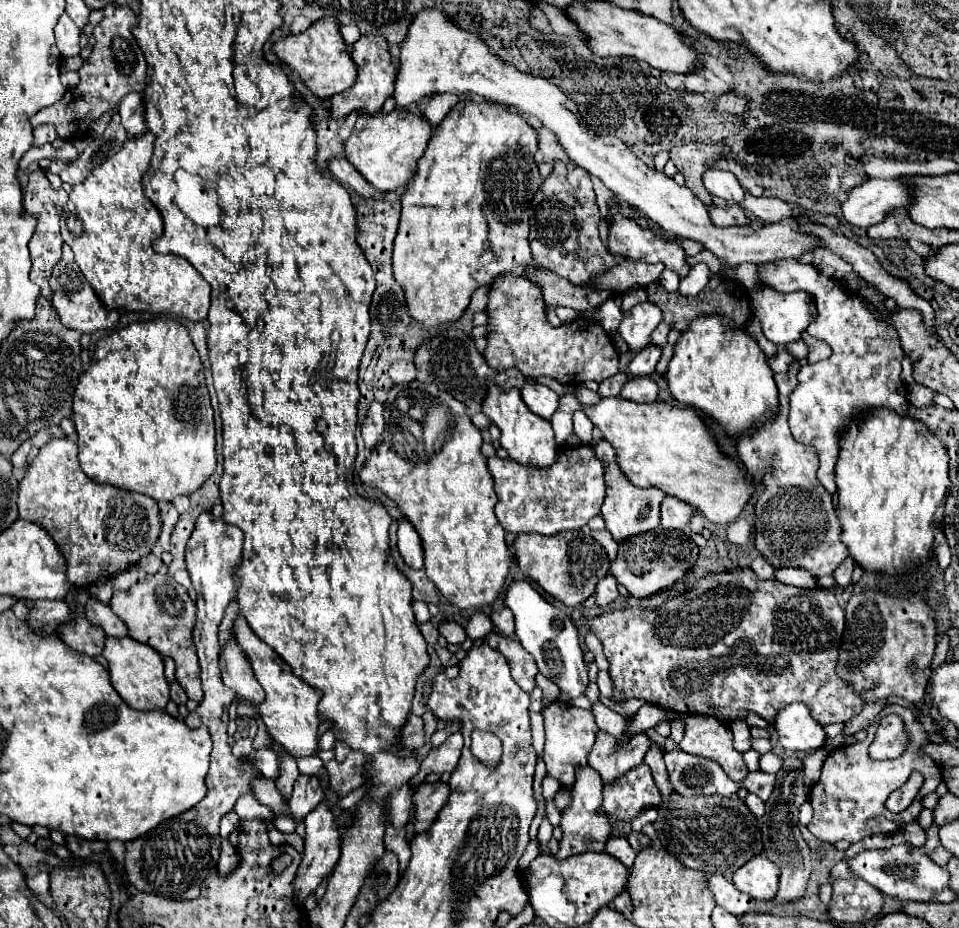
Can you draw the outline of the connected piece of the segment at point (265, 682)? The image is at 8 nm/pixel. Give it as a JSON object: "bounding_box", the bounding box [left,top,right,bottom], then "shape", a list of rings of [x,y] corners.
{"bounding_box":[234,615,320,757],"shape":[[[242,615],[234,619],[234,637],[236,637],[236,643],[242,647],[242,651],[246,653],[258,683],[266,691],[266,699],[260,705],[260,715],[262,715],[264,725],[268,727],[268,733],[274,737],[276,743],[284,745],[296,757],[314,755],[318,751],[316,733],[318,733],[320,721],[318,721],[316,707],[320,701],[320,693],[308,687],[302,679],[298,679],[292,673],[292,669],[276,655],[276,651],[256,637],[256,633],[250,629],[250,625],[246,623]]]}

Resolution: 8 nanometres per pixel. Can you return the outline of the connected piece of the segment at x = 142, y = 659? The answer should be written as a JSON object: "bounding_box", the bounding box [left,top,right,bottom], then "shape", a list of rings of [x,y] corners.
{"bounding_box":[102,637,170,711],"shape":[[[108,637],[102,655],[108,661],[112,687],[130,707],[144,709],[144,711],[166,709],[170,701],[170,691],[168,691],[168,679],[164,675],[164,661],[158,651],[134,641],[132,637]]]}

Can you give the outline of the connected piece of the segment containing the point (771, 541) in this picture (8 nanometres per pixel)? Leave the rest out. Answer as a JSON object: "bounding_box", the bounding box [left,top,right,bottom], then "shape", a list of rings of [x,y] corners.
{"bounding_box":[738,361,848,579],"shape":[[[792,361],[788,371],[774,375],[780,391],[780,413],[772,423],[758,427],[754,435],[740,437],[738,457],[744,463],[746,475],[760,481],[764,487],[754,505],[754,545],[758,553],[776,569],[800,567],[818,579],[832,575],[848,557],[848,549],[840,541],[840,523],[832,495],[816,479],[816,455],[812,455],[808,447],[800,447],[788,427],[788,395],[796,389],[798,371],[800,363]]]}

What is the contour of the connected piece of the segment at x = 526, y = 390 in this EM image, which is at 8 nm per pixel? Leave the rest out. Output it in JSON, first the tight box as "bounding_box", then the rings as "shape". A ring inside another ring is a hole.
{"bounding_box":[520,383,558,419],"shape":[[[524,383],[520,393],[528,409],[544,419],[550,419],[558,409],[558,395],[542,383]]]}

